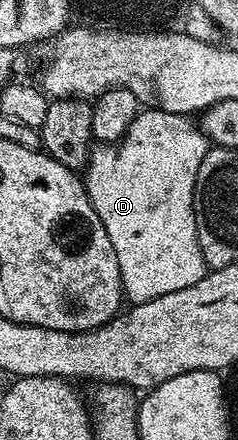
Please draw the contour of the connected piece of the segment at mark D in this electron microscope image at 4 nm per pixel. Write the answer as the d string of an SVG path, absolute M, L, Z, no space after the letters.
M147 108L140 111L122 140L92 147L91 157L87 159L87 197L109 234L109 242L113 242L113 254L117 254L123 291L132 305L161 298L161 294L173 294L173 290L185 290L185 286L201 282L201 278L209 271L207 263L203 261L195 225L197 170L209 151L209 141L191 122L181 114Z

